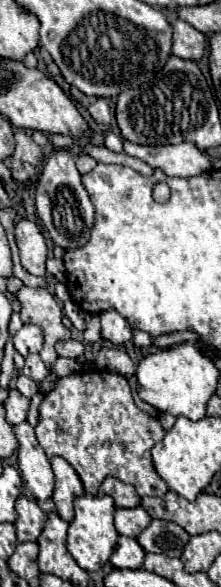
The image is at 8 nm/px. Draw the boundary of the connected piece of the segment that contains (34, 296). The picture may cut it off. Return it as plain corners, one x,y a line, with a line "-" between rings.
22,287
16,293
22,311
20,317
24,323
32,323
38,325
44,333
44,347
40,351
40,357
44,359
44,363
48,367
52,367
52,363
56,361
56,351
54,345
58,341
68,341
70,339
70,331
62,325
62,307
56,301
56,297
44,289
32,289
32,287

